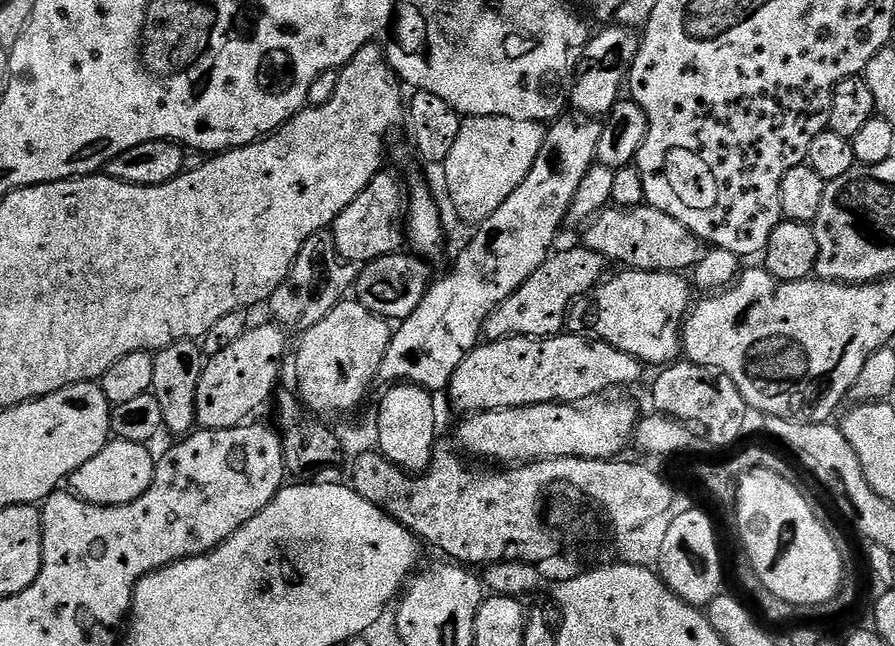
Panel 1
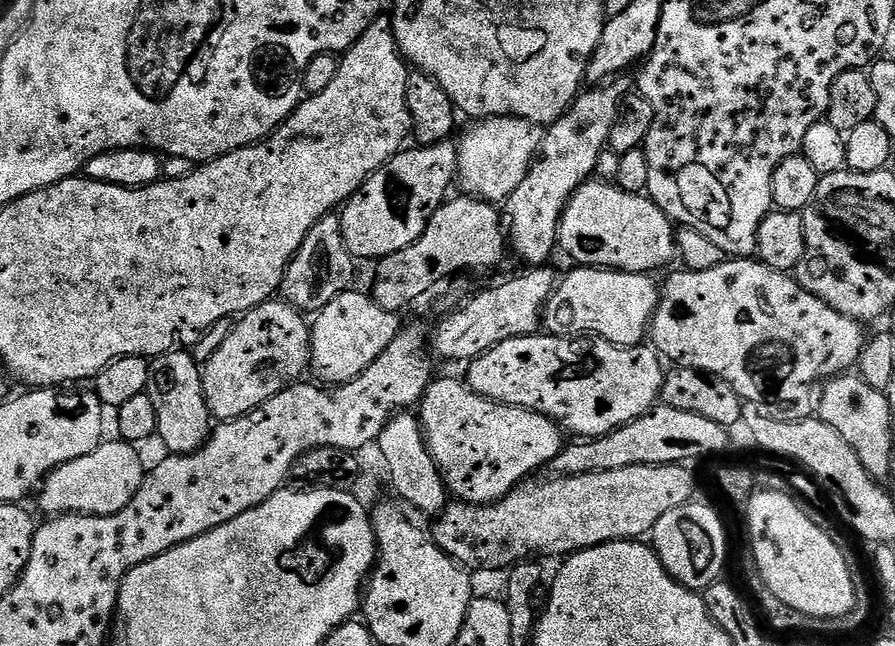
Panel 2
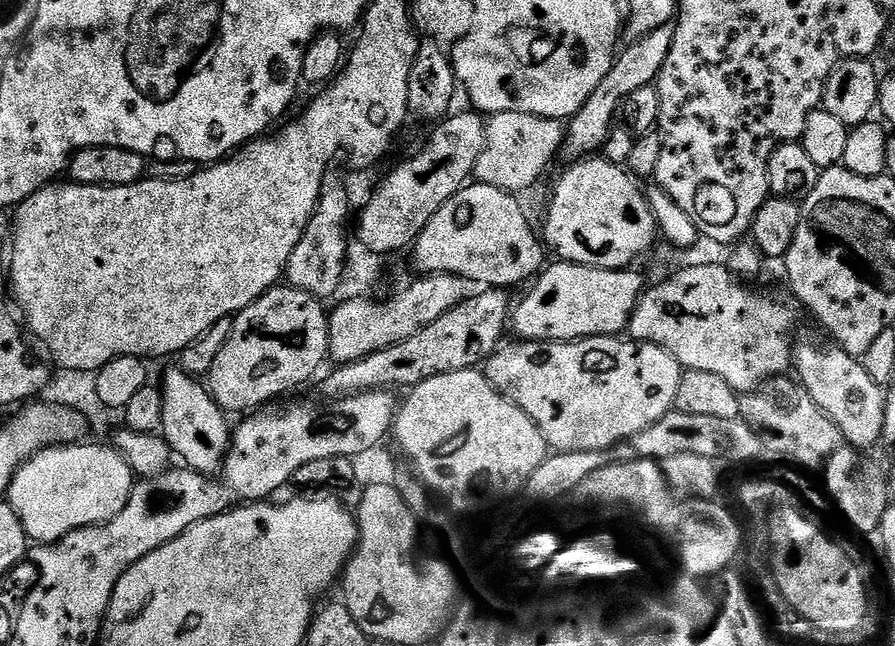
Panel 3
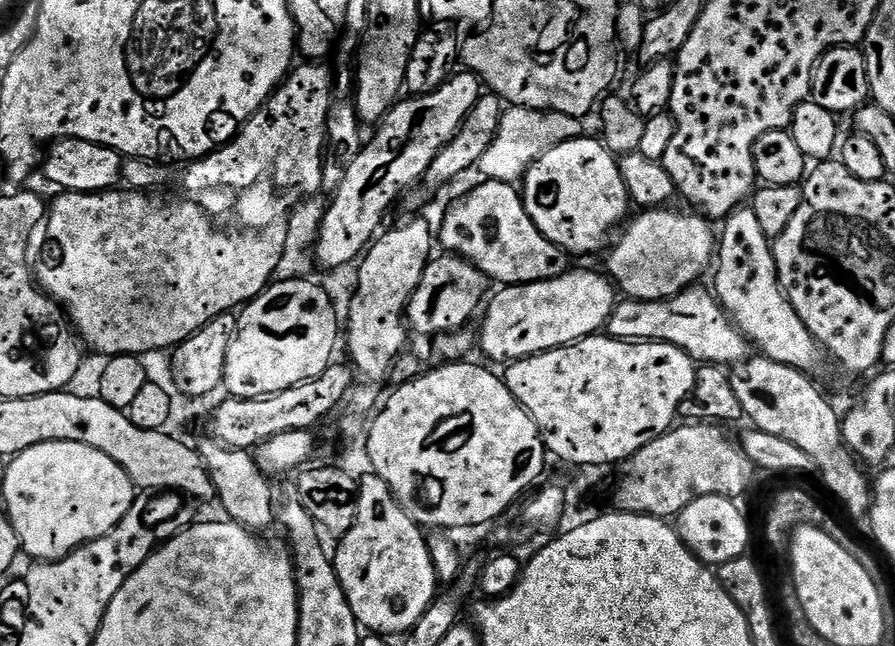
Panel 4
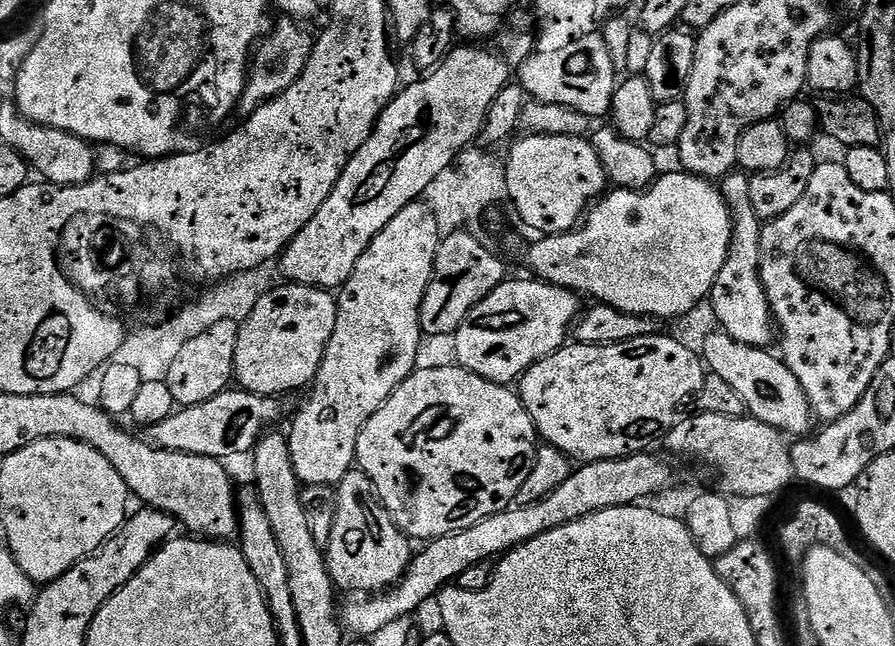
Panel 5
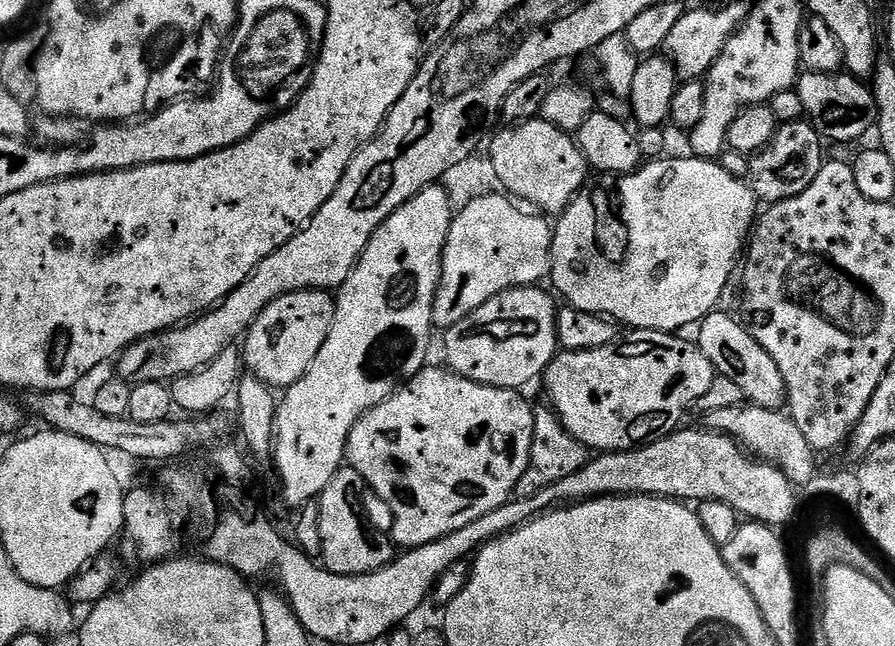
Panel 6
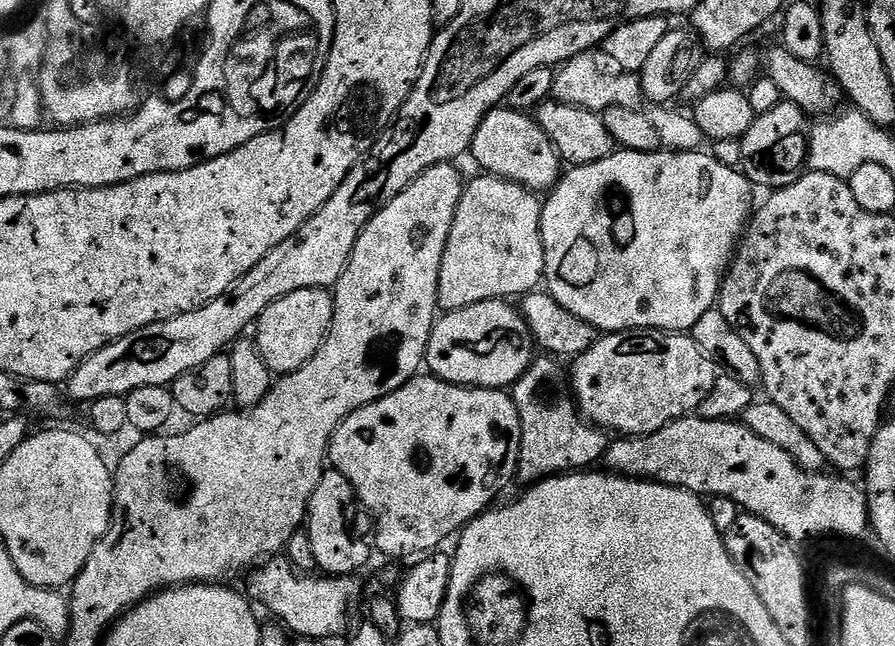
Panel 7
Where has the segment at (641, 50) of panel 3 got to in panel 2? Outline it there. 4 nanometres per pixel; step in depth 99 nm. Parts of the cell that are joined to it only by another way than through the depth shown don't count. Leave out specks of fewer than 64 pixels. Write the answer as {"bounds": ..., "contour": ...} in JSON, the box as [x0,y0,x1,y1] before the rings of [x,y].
{"bounds":[506,78,629,266],"contour":[[[624,78],[589,87],[581,91],[556,121],[547,125],[536,163],[526,178],[522,178],[522,186],[518,186],[506,201],[506,232],[510,237],[510,248],[525,260],[525,265],[544,266],[551,261],[548,259],[552,251],[555,253],[558,248],[562,214],[580,185],[593,179],[599,155],[606,150],[610,130],[629,92]]]}

